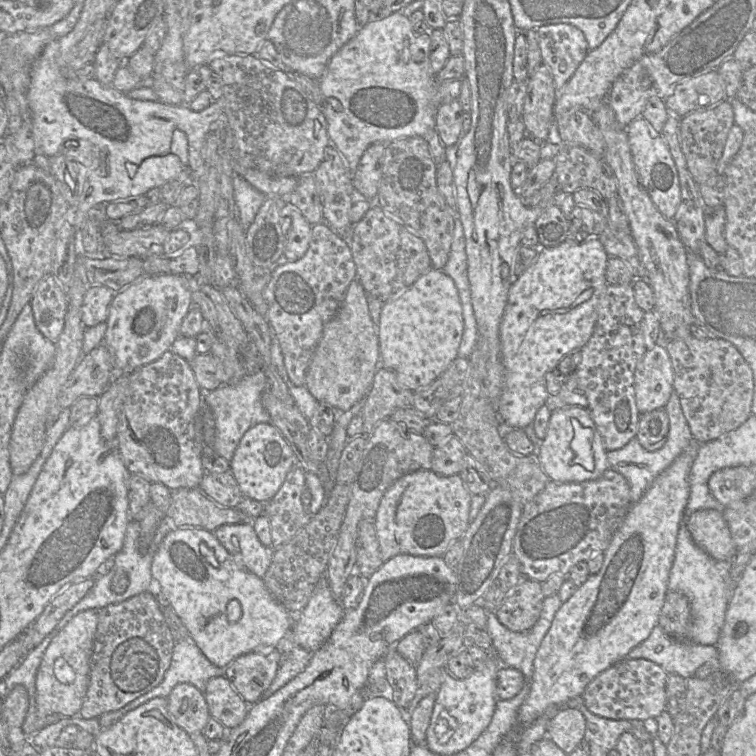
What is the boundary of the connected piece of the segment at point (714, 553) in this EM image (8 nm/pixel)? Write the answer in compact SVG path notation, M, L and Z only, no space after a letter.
M701 509L692 513L685 524L695 544L717 561L731 560L737 553L728 524L719 509Z

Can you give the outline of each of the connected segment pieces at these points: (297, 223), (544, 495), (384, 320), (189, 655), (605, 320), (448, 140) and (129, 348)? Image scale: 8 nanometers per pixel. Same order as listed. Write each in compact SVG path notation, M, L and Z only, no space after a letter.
M289 201L281 210L282 217L291 218L291 226L286 235L286 245L283 256L288 261L302 258L309 248L312 237L312 225L302 213Z
M611 467L594 480L569 483L549 480L541 492L523 505L513 539L512 555L518 560L523 577L539 583L545 582L553 574L567 577L577 563L588 561L593 555L607 549L631 506L628 481Z
M431 268L407 290L383 303L378 327L380 366L392 370L404 388L425 388L458 357L463 330L462 305L454 281L443 270Z
M189 635L188 638L175 642L171 663L162 682L125 706L125 713L138 708L151 699L167 698L179 683L192 684L204 693L207 682L213 677L225 676L225 670L226 668L212 664Z
M608 283L598 305L598 319L589 341L579 349L566 354L555 370L546 374L548 398L545 405L556 411L571 406L581 406L591 415L599 431L604 448L614 451L624 447L638 432L640 412L636 406L634 372L638 361L655 345L660 333L658 315L653 311L643 311L636 303L633 284L611 285Z
M459 99L440 106L436 115L436 130L445 147L455 145L462 132L463 109Z
M187 275L144 276L115 293L106 320L103 343L111 351L117 372L132 372L170 350L180 336L183 319L193 306Z

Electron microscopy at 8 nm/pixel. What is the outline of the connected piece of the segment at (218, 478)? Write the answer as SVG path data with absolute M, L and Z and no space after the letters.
M231 470L205 473L199 489L221 507L236 508L244 498Z

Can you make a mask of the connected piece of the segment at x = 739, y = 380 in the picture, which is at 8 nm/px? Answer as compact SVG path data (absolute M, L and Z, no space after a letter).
M681 325L673 333L663 334L674 371L673 391L679 397L693 439L704 444L741 426L751 415L753 373L738 349L724 339L697 339L691 334L690 325Z

